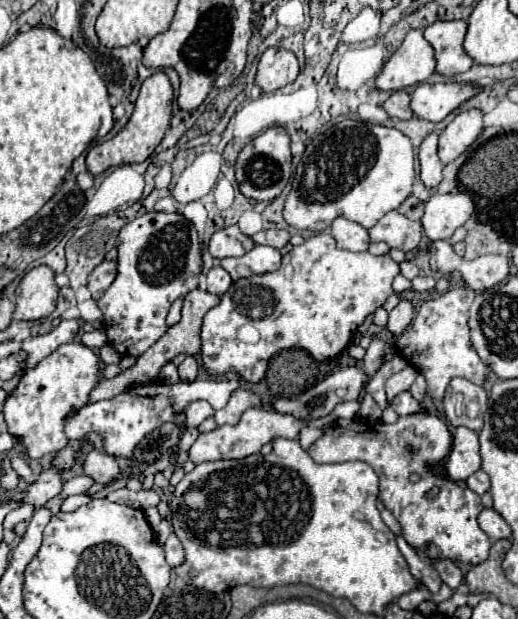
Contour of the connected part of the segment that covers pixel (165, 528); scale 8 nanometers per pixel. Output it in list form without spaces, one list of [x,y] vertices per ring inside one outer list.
[[[162,520],[161,523],[154,528],[154,535],[157,543],[164,546],[167,538],[173,532],[172,525],[167,520]]]

